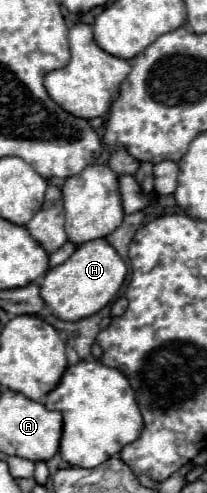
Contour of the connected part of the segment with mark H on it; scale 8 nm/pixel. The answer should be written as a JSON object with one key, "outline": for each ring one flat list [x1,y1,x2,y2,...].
{"outline":[[94,239,80,245,74,255,60,267,48,269,40,287,40,295,56,317,66,321,78,321,106,307,122,287,126,273,128,269,116,249,106,239]]}

